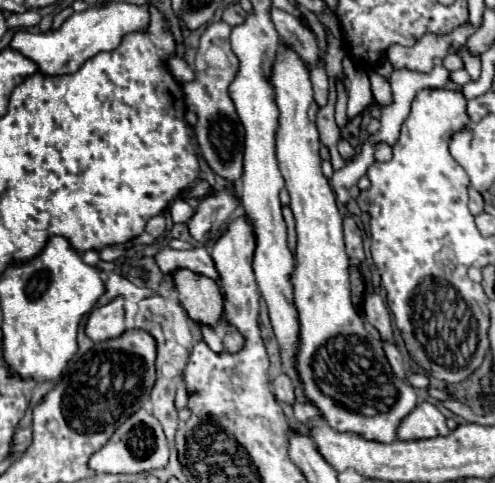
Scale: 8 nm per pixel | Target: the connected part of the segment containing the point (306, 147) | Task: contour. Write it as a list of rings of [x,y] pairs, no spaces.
[[[286,48],[276,54],[272,68],[272,84],[276,90],[276,104],[280,108],[280,126],[276,130],[276,156],[280,164],[280,172],[286,180],[286,190],[290,194],[290,208],[296,220],[296,268],[290,276],[294,288],[294,304],[298,310],[300,336],[298,336],[298,352],[296,352],[296,370],[300,376],[300,386],[310,404],[314,404],[326,424],[338,432],[354,432],[366,440],[374,442],[392,442],[396,440],[396,428],[400,420],[416,408],[414,388],[394,376],[380,338],[374,338],[352,302],[350,294],[350,264],[344,246],[344,230],[342,216],[336,206],[334,190],[330,182],[324,178],[320,170],[320,140],[316,130],[316,112],[318,106],[312,98],[312,84],[308,66],[300,60],[300,56]]]

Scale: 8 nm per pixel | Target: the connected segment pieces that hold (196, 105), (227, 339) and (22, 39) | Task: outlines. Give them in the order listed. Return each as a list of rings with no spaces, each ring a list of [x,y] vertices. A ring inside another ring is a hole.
[[[222,20],[208,24],[208,28],[200,36],[200,46],[198,46],[198,54],[196,54],[196,80],[182,84],[182,90],[184,90],[186,106],[198,114],[198,122],[196,122],[194,130],[196,130],[196,138],[200,144],[202,158],[208,162],[210,170],[216,176],[220,176],[228,182],[236,182],[242,176],[244,128],[236,116],[234,102],[228,96],[228,86],[234,80],[234,74],[238,70],[238,58],[230,50],[230,42],[228,42],[230,32],[232,32],[232,28],[228,24],[224,24]],[[212,44],[216,44],[224,50],[224,54],[228,58],[228,68],[214,68],[214,66],[206,64],[204,54]]]
[[[222,322],[222,326],[224,326],[224,348],[226,348],[228,352],[240,350],[242,344],[244,344],[244,338],[242,338],[230,324]]]
[[[110,2],[104,6],[94,6],[84,12],[74,12],[58,30],[54,32],[26,32],[18,30],[10,42],[12,50],[18,50],[46,76],[64,76],[76,72],[88,58],[118,48],[120,40],[128,32],[146,30],[148,26],[148,6],[134,6],[126,2]]]

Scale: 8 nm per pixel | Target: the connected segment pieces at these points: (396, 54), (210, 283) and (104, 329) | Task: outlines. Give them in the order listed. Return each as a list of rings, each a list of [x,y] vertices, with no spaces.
[[[464,24],[448,36],[426,34],[410,48],[394,44],[394,46],[388,48],[386,56],[396,70],[406,68],[406,70],[414,70],[414,72],[420,72],[420,74],[428,74],[428,72],[432,72],[432,58],[434,56],[444,56],[448,50],[460,48],[462,44],[466,44],[466,40],[472,34],[474,34],[472,26]]]
[[[190,270],[174,272],[178,298],[192,320],[214,326],[222,316],[222,292],[216,280]]]
[[[114,298],[102,308],[94,308],[86,320],[86,334],[94,342],[110,340],[126,330],[124,298]]]

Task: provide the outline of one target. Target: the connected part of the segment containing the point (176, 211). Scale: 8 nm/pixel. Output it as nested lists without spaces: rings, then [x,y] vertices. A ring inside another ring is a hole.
[[[180,198],[174,200],[172,206],[170,206],[172,222],[188,222],[192,218],[192,214],[194,214],[194,210],[190,208],[190,204],[184,202],[184,200],[180,200]]]

